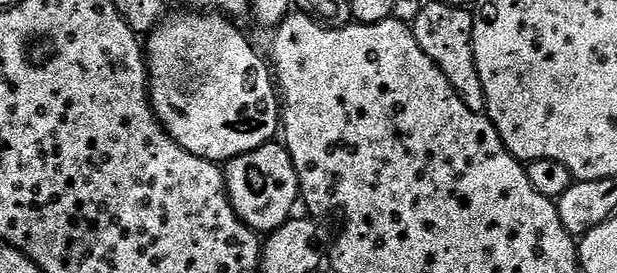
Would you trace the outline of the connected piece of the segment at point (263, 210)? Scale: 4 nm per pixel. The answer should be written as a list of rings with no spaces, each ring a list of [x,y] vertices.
[[[272,140],[263,147],[255,147],[255,151],[228,161],[223,172],[235,215],[239,215],[244,225],[254,229],[258,235],[275,232],[294,216],[293,208],[299,205],[301,184],[295,163],[284,144]]]

